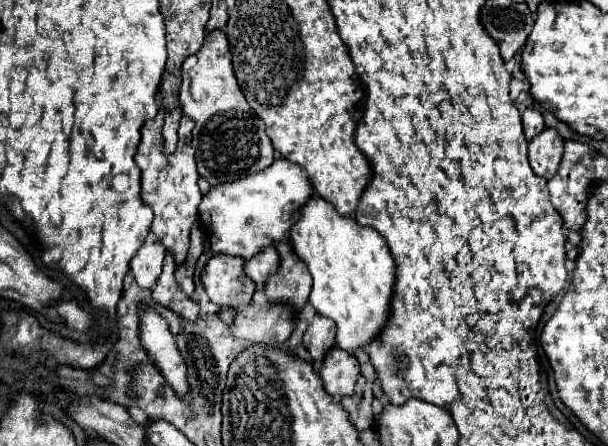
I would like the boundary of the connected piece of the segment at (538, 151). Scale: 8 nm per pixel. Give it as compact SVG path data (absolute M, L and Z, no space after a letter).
M545 128L529 142L529 164L537 176L555 176L563 156L563 138L555 128Z

